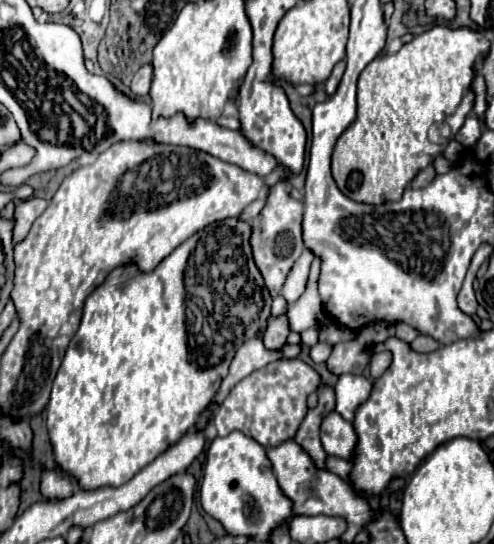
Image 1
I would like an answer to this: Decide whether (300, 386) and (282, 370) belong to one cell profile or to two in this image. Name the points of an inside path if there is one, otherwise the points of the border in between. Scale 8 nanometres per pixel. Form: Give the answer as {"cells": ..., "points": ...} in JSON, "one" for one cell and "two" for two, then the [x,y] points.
{"cells":"one","points":[[301,371]]}

